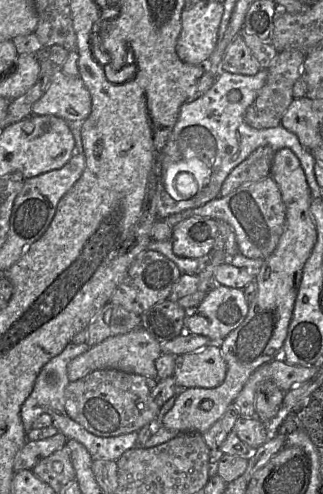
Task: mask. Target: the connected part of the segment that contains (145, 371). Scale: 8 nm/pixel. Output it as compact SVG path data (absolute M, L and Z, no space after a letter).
M140 327L126 334L109 337L75 357L69 363L68 378L69 381L75 381L94 370L105 368L156 378L155 361L161 354L162 343L156 340L145 328Z

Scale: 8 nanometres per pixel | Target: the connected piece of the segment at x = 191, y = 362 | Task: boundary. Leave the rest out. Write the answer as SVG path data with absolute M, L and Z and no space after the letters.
M219 344L176 356L173 377L179 389L214 388L225 379L226 362Z

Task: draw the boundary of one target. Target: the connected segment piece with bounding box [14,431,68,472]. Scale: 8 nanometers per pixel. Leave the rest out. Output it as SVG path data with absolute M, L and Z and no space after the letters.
M58 431L55 435L42 440L27 440L14 458L15 472L32 468L43 458L66 445L68 438Z

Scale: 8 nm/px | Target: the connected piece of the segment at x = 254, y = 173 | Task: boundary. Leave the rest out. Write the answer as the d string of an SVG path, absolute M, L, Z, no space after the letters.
M261 146L254 150L231 170L221 186L219 196L225 196L243 184L270 176L274 153L269 146Z

